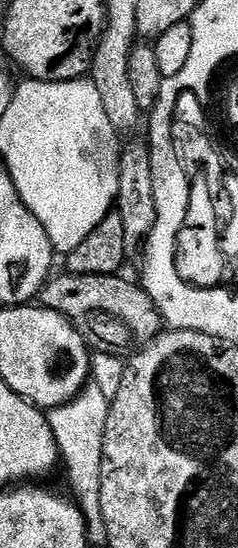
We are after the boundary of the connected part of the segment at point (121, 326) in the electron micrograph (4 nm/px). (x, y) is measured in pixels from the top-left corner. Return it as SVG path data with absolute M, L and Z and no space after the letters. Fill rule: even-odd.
M61 272L56 273L43 287L38 301L49 310L58 310L77 320L83 317L87 322L98 320L99 309L111 310L111 318L105 319L103 326L113 337L150 340L160 333L161 310L158 305L155 307L156 299L146 289L144 290L138 290L133 283L126 282L118 273L79 275Z

